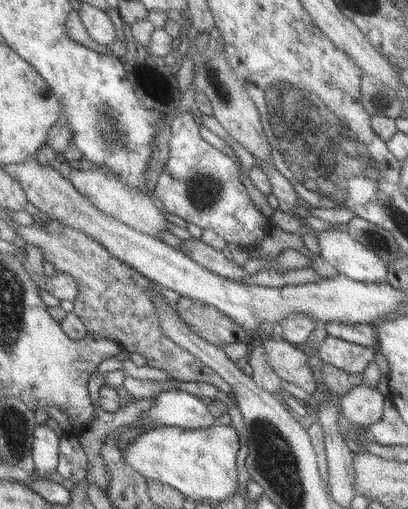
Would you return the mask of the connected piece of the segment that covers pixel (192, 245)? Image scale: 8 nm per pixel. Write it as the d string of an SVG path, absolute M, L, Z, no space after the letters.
M193 239L191 242L185 241L183 247L183 254L187 255L189 260L193 260L201 268L205 268L205 270L209 270L209 272L213 272L213 274L217 274L221 278L240 282L250 276L232 260L227 260L221 251L211 249L199 239Z

